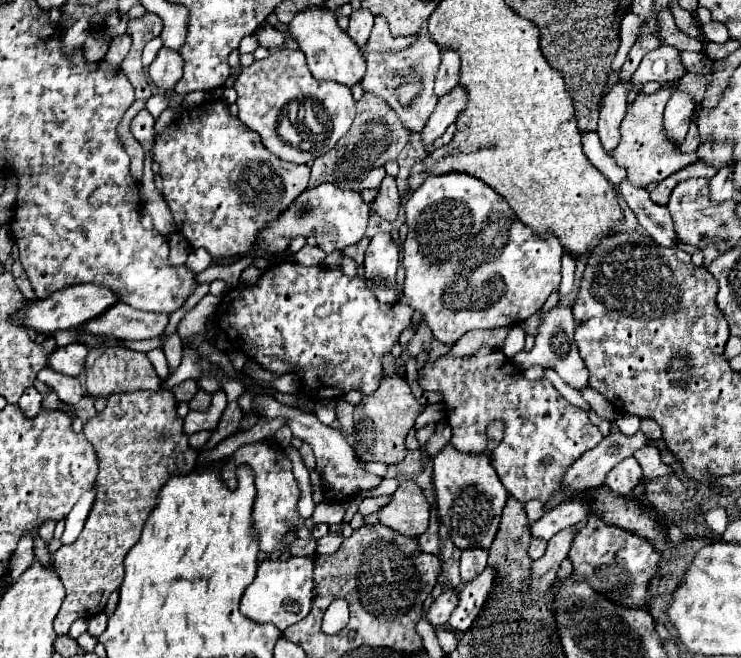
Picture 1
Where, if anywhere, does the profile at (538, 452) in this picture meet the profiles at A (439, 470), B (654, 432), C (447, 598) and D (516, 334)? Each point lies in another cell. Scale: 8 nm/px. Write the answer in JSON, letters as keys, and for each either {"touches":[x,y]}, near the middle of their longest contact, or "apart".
{"A":{"touches":[497,474]},"B":"apart","C":"apart","D":{"touches":[505,354]}}

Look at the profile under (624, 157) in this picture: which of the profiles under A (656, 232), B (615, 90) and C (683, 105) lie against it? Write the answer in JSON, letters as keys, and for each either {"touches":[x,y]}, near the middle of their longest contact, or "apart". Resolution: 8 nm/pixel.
{"A":{"touches":[634,186]},"B":{"touches":[619,129]},"C":{"touches":[662,119]}}

